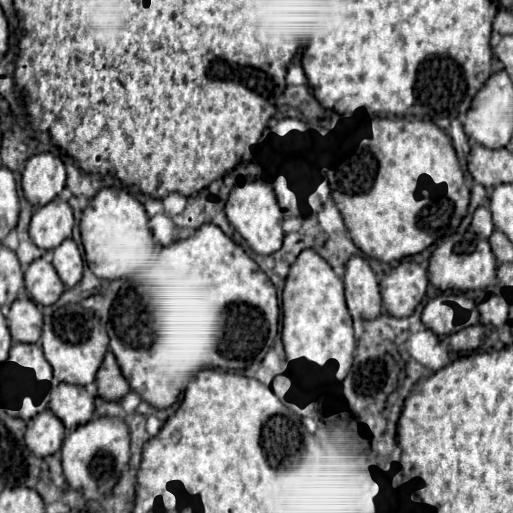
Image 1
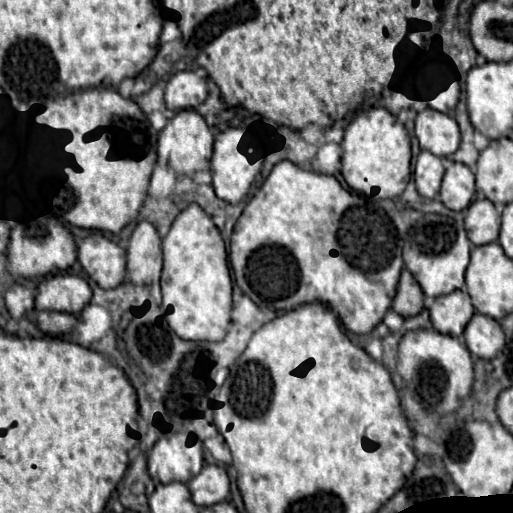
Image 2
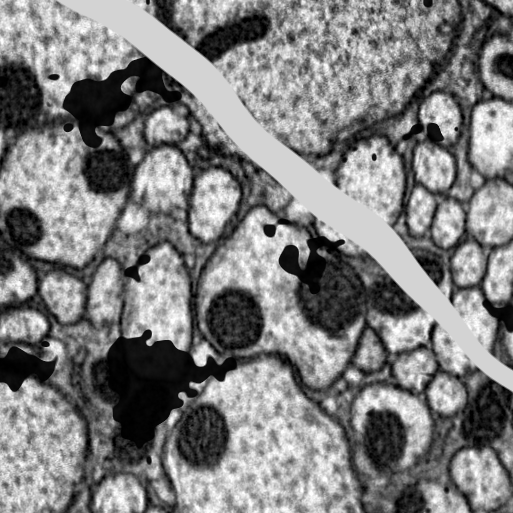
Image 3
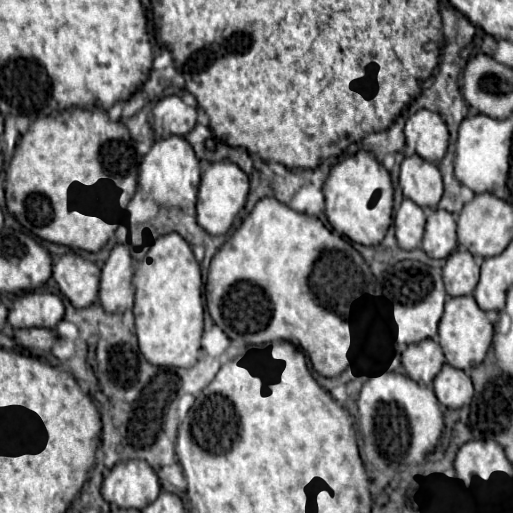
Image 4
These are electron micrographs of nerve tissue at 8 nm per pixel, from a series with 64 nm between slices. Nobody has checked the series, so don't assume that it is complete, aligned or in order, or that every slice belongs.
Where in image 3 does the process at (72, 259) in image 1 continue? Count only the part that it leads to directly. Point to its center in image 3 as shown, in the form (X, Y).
(420, 212)

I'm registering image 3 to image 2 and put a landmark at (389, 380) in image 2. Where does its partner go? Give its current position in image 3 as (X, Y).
(343, 433)

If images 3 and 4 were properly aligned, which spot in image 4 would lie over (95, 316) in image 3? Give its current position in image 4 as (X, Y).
(109, 300)

